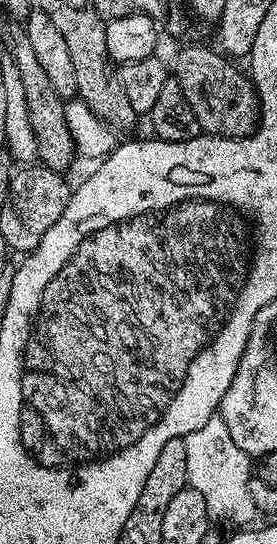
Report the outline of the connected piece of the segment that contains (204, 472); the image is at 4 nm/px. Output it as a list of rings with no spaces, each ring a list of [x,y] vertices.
[[[219,414],[212,416],[210,422],[198,426],[190,434],[183,436],[186,442],[186,478],[188,487],[198,490],[206,498],[208,515],[213,521],[229,520],[232,526],[248,526],[257,519],[254,498],[250,498],[250,483],[254,478],[253,461],[234,443],[230,429]]]

